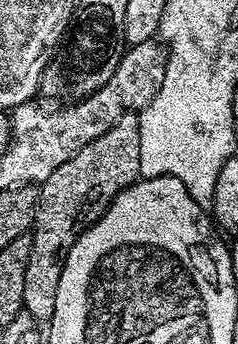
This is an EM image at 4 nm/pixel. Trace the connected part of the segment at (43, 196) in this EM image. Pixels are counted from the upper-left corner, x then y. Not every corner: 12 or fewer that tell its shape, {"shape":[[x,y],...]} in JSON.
{"shape":[[139,114],[39,184],[22,301],[54,317],[70,249],[141,178]]}

